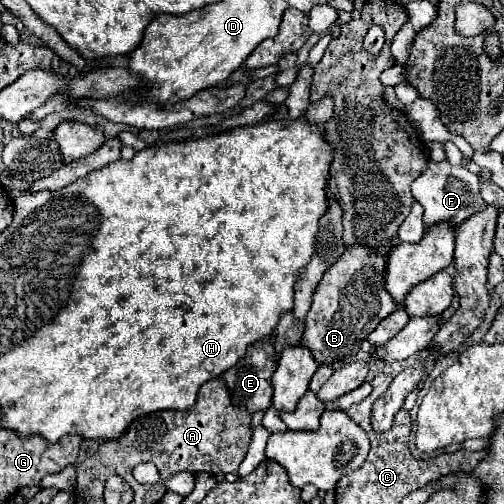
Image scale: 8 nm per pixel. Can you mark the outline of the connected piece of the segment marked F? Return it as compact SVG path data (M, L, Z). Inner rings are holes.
M429 162L427 170L411 184L413 198L425 208L423 222L425 228L447 222L451 226L463 224L469 216L485 208L485 200L479 194L479 178L463 166L451 166L449 162Z

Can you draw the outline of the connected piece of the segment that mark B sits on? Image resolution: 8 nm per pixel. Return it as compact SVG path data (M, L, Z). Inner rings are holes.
M353 246L323 274L311 310L305 318L305 332L301 346L309 348L315 362L335 364L349 362L361 350L361 342L377 328L377 324L397 310L393 298L385 290L385 256L389 250L371 252L365 246Z

